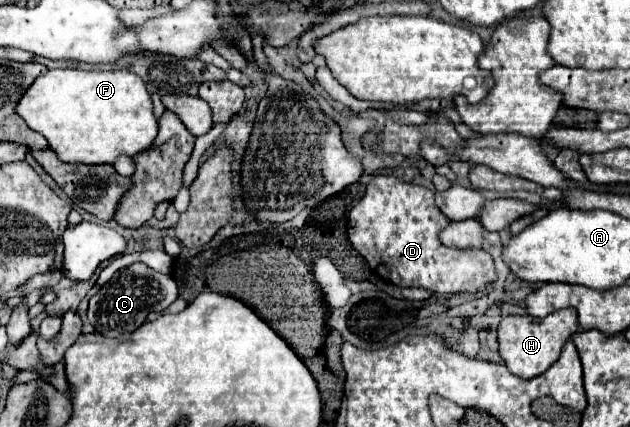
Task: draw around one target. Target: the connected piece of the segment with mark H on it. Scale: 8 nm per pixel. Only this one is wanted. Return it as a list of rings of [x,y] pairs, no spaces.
[[[575,308],[553,312],[551,316],[543,320],[535,320],[531,316],[507,316],[499,324],[499,354],[509,368],[511,374],[531,380],[545,370],[551,368],[551,364],[559,358],[563,344],[579,330],[577,324],[577,312]]]

